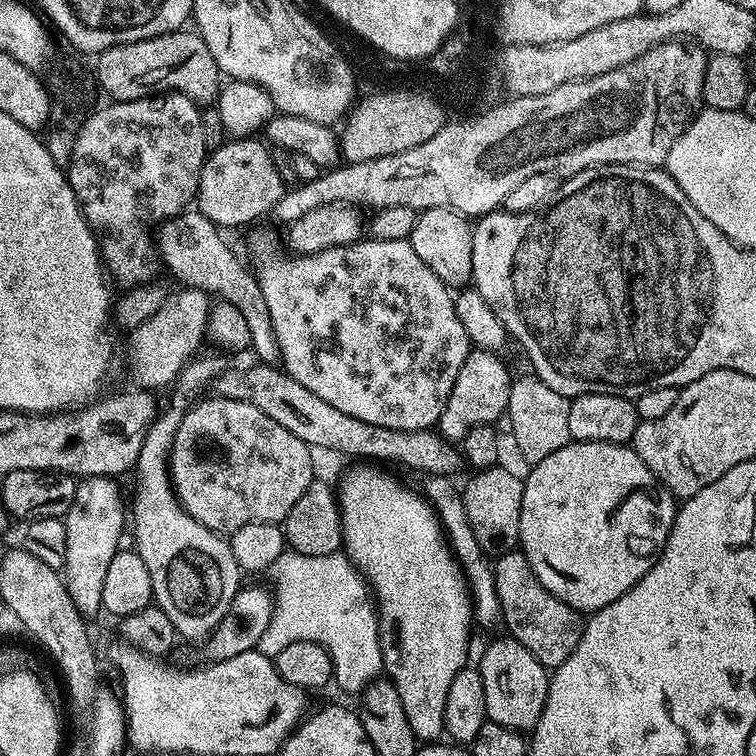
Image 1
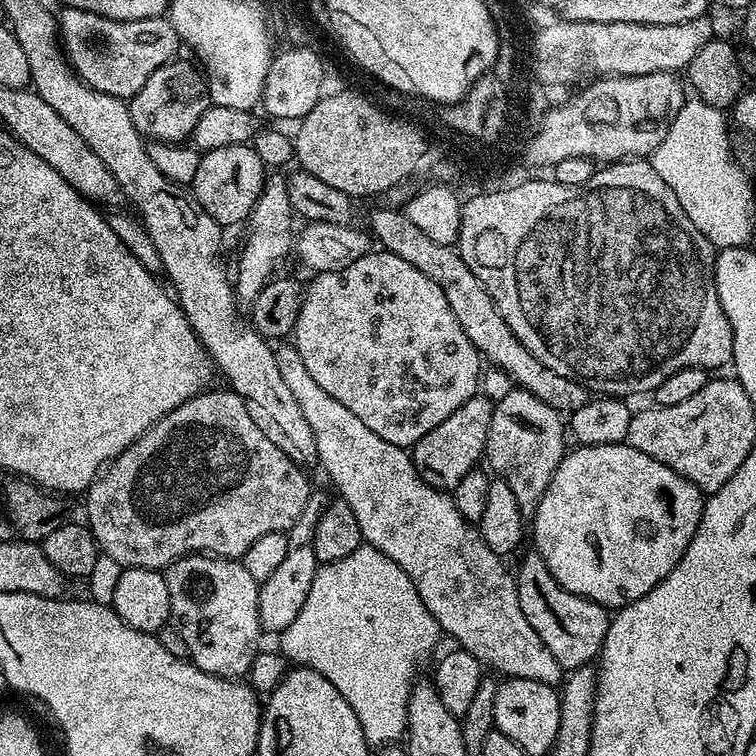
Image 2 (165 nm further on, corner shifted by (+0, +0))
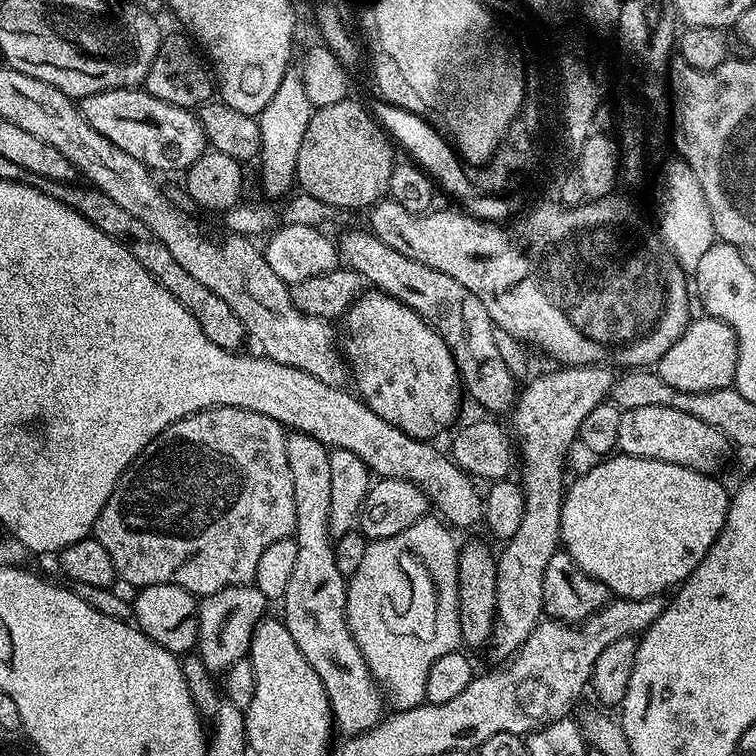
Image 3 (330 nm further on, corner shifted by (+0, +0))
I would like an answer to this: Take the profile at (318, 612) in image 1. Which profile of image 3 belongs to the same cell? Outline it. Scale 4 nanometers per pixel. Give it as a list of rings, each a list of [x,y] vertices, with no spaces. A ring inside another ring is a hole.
[[[429,514],[414,526],[402,530],[402,534],[394,534],[385,540],[371,541],[365,556],[362,557],[362,566],[358,566],[358,570],[347,581],[348,629],[352,631],[354,642],[358,642],[376,683],[380,685],[385,697],[391,703],[393,700],[395,707],[400,710],[425,703],[426,674],[430,674],[430,666],[434,666],[434,662],[442,654],[455,652],[462,644],[460,599],[456,589],[455,571],[432,573],[424,561],[455,561],[458,556],[458,540],[451,534],[453,535],[435,515]]]

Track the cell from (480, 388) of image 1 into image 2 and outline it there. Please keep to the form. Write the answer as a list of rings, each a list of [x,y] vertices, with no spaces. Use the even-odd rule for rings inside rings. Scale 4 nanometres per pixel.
[[[483,394],[474,395],[462,402],[462,406],[458,406],[458,410],[454,410],[454,414],[446,418],[446,422],[434,426],[430,434],[426,434],[418,443],[412,445],[412,465],[430,487],[441,490],[456,488],[461,478],[479,465],[476,464],[479,460],[481,463],[486,446],[486,434],[490,434],[492,406],[493,401],[487,400]]]

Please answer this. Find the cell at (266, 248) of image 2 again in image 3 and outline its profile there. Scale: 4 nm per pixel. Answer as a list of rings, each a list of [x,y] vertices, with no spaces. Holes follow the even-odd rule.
[[[290,70],[282,78],[282,82],[278,82],[278,90],[274,92],[274,97],[257,117],[261,134],[258,163],[260,162],[260,178],[265,197],[278,200],[276,198],[282,195],[285,197],[290,192],[288,190],[291,187],[293,189],[298,149],[302,146],[303,135],[306,134],[313,111],[306,94],[303,75],[299,71]]]

